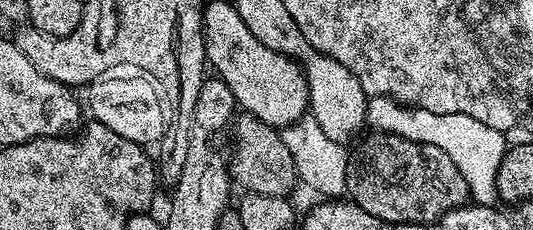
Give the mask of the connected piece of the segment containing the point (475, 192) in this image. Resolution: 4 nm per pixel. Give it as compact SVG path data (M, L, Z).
M410 106L396 107L395 120L399 124L415 123L428 141L436 144L438 149L449 154L450 161L461 172L462 178L468 183L470 199L477 204L494 205L497 200L495 183L497 170L507 153L506 135L493 126L485 126L485 122L477 122L477 118L469 118L469 114L433 114L429 110Z

